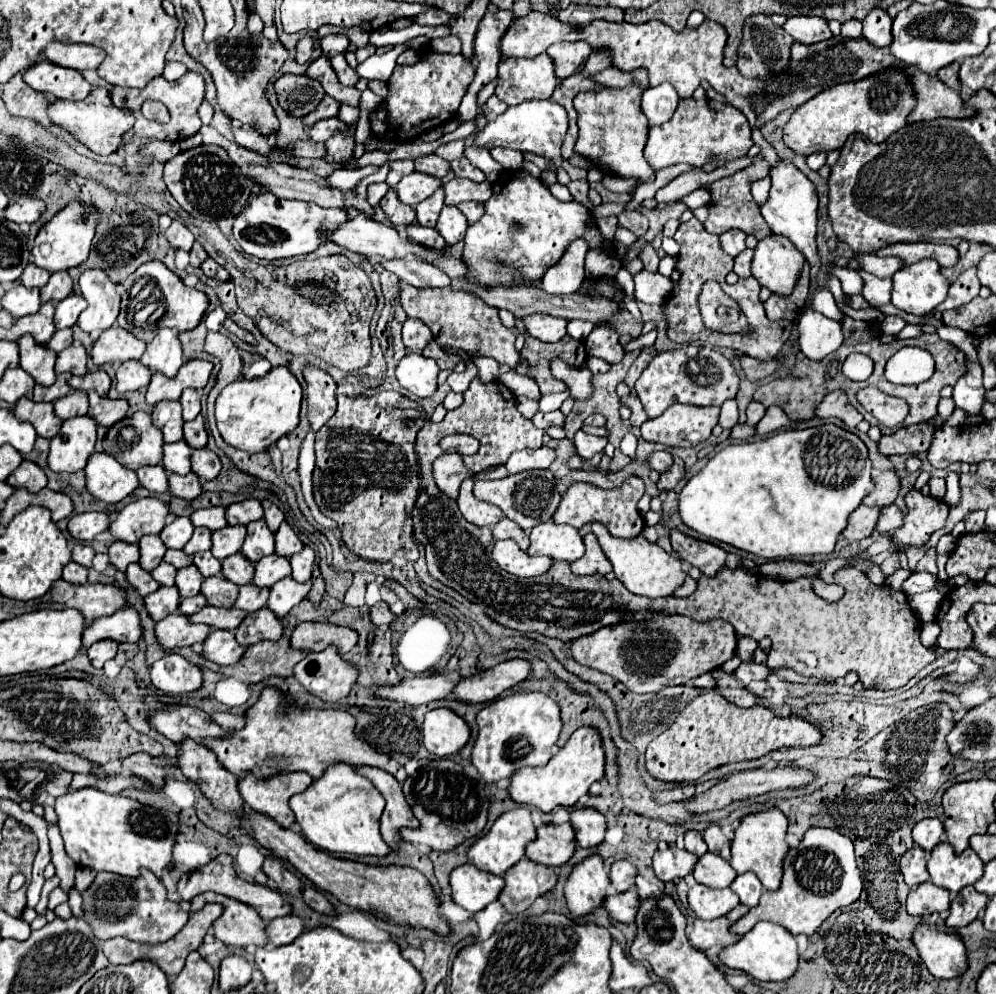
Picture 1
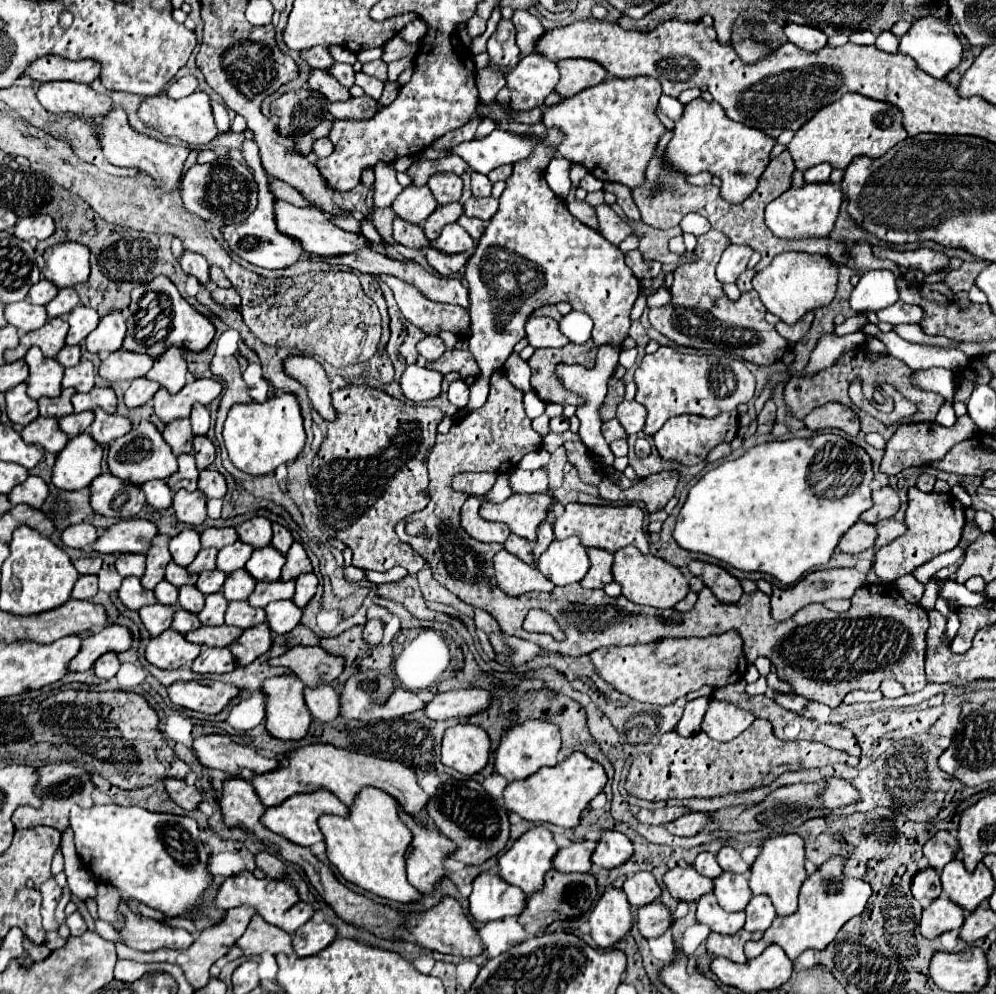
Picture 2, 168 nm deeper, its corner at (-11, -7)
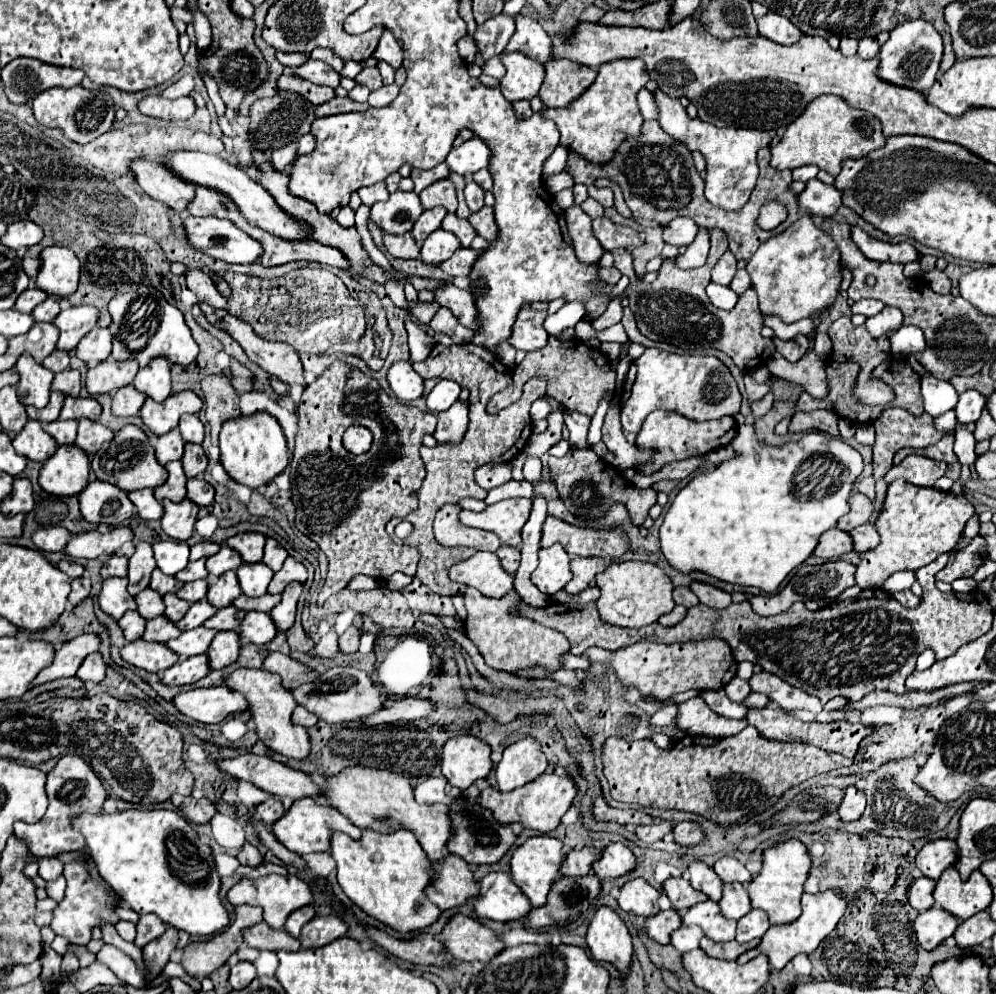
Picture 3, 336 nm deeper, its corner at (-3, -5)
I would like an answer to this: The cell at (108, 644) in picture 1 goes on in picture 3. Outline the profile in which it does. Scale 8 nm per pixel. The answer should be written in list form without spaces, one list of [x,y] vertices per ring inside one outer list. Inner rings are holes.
[[[93,652],[83,660],[81,668],[77,670],[77,676],[83,678],[83,682],[101,682],[105,678],[105,670],[107,670],[107,664],[103,662],[101,654]]]

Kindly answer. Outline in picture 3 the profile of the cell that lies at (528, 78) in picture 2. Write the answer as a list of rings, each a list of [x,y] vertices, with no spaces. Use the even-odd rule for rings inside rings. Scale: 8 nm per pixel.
[[[513,52],[503,56],[507,74],[501,78],[501,92],[509,102],[531,100],[537,96],[539,86],[543,84],[545,68],[535,58]]]

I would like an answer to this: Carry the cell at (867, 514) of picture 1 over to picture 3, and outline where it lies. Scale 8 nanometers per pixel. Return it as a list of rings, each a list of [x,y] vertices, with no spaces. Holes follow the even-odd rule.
[[[831,528],[819,538],[819,544],[813,554],[821,556],[825,560],[835,560],[843,554],[849,554],[851,550],[853,550],[853,546],[851,546],[849,532],[843,532],[839,528]]]

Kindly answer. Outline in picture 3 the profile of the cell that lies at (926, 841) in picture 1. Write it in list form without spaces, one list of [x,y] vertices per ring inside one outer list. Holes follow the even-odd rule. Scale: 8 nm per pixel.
[[[949,838],[929,840],[917,854],[915,864],[927,876],[937,880],[941,872],[957,862],[957,844]]]

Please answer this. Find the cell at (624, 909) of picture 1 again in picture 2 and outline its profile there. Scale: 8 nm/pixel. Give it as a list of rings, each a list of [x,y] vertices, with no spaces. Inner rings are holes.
[[[661,902],[647,904],[647,908],[639,908],[637,926],[645,938],[659,938],[673,924],[673,916],[667,906]]]

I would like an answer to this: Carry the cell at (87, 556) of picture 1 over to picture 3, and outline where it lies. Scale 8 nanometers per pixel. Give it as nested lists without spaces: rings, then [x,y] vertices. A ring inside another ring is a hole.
[[[61,560],[59,564],[57,564],[71,580],[73,578],[79,578],[79,576],[83,576],[83,572],[85,572],[85,568],[81,566],[81,564],[77,564],[77,562],[73,562],[73,560]]]

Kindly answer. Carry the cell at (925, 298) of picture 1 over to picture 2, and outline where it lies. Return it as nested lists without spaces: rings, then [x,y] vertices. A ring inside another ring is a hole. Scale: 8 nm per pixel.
[[[897,300],[895,304],[891,304],[883,310],[877,310],[875,314],[881,322],[889,322],[889,324],[907,324],[907,322],[919,324],[919,320],[923,318],[923,310],[919,306],[911,306],[901,300]]]

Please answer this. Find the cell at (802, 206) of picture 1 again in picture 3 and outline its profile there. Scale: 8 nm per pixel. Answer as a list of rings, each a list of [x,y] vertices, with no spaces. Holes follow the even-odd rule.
[[[813,178],[807,182],[805,190],[797,194],[797,204],[809,216],[831,218],[841,206],[841,192],[835,186],[827,186],[821,180]]]

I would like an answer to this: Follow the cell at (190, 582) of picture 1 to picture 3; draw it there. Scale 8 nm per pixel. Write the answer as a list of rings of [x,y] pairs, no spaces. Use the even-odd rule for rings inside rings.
[[[165,594],[163,596],[163,600],[165,600],[165,616],[167,618],[171,618],[173,622],[179,622],[183,616],[185,616],[185,612],[189,610],[189,602],[183,602],[183,598],[179,598],[177,594]]]

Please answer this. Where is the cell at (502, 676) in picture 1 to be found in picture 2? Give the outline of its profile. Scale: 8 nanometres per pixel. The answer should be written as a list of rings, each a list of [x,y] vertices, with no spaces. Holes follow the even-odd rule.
[[[465,688],[465,690],[449,690],[437,694],[423,708],[425,716],[431,720],[447,720],[459,716],[471,716],[489,706],[491,694],[481,688]]]

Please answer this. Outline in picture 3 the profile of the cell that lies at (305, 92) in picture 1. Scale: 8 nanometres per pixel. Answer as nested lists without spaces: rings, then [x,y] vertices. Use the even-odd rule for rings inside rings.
[[[277,92],[271,98],[261,98],[251,106],[249,116],[249,136],[251,136],[251,148],[253,150],[275,150],[283,148],[285,144],[301,138],[309,132],[311,122],[315,120],[315,106],[307,102],[301,94],[293,92]]]

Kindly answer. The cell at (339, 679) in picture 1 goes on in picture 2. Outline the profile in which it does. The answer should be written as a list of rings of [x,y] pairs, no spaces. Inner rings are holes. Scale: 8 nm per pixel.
[[[335,686],[305,688],[305,704],[311,716],[319,722],[331,722],[339,714],[339,696],[335,696]]]

